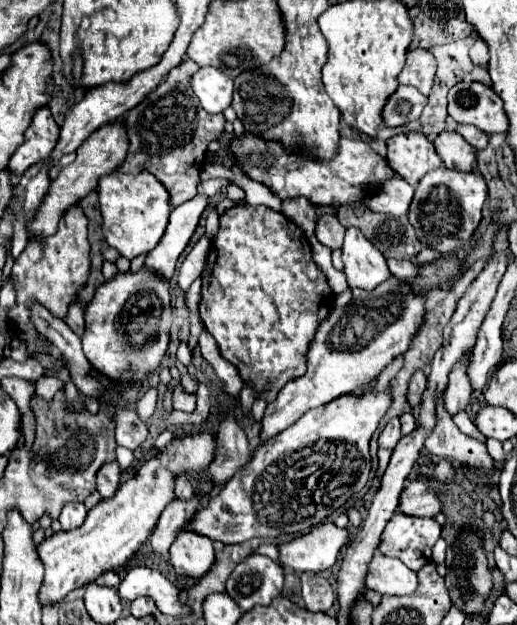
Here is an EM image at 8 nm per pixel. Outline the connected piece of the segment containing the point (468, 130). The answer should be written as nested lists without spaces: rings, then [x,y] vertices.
[[[458,125],[456,131],[474,147],[474,149],[486,149],[488,147],[488,135],[476,129],[474,125]]]

